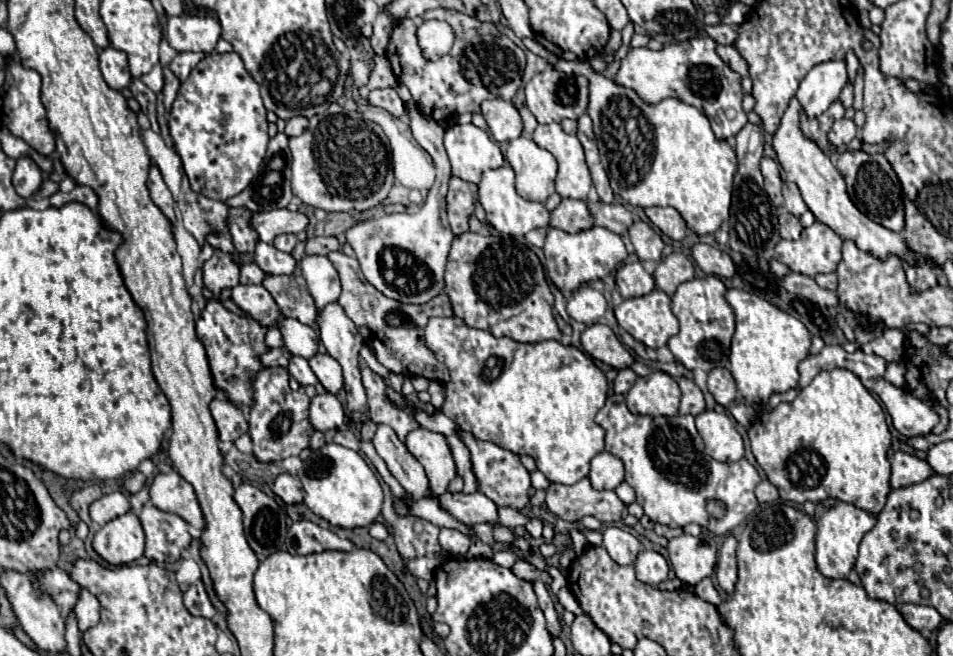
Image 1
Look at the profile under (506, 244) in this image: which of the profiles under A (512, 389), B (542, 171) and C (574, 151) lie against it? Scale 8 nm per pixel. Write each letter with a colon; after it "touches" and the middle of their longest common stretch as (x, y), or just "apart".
A: touches (502, 336)
B: apart
C: apart

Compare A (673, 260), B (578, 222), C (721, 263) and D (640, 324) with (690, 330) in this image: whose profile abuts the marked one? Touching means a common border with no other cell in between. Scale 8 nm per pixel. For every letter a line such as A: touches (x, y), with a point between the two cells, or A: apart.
A: touches (684, 282)
B: apart
C: touches (714, 275)
D: touches (677, 320)

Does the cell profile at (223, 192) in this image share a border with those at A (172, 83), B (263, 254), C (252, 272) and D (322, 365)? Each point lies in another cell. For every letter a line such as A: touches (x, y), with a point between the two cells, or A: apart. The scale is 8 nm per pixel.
A: touches (175, 97)
B: apart
C: apart
D: apart

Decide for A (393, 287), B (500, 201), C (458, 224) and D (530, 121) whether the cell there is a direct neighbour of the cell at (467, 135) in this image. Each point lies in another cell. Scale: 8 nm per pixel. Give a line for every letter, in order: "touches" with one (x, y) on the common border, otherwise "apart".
A: touches (446, 153)
B: touches (490, 169)
C: touches (463, 179)
D: apart

